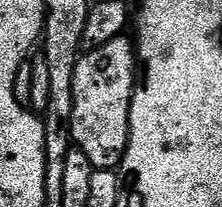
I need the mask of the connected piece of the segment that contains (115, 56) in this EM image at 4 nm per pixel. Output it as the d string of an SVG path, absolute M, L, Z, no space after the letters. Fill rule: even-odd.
M126 38L89 49L78 60L76 78L72 78L72 144L88 154L95 170L121 165L130 137L130 103L135 87L136 48Z

